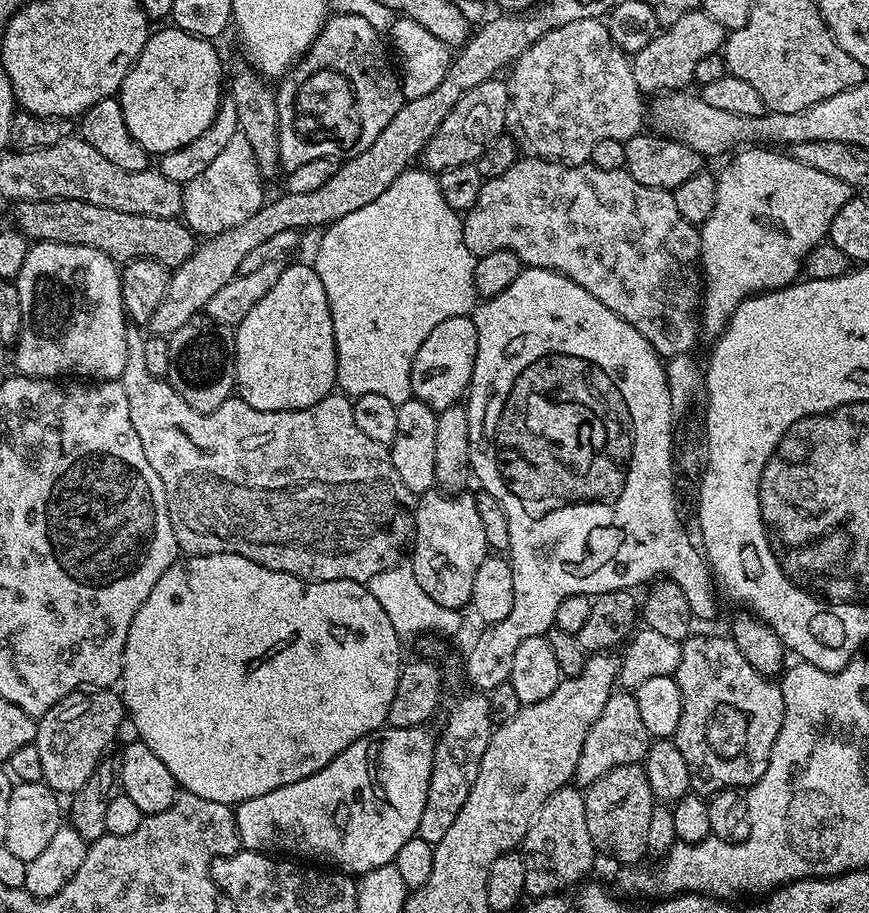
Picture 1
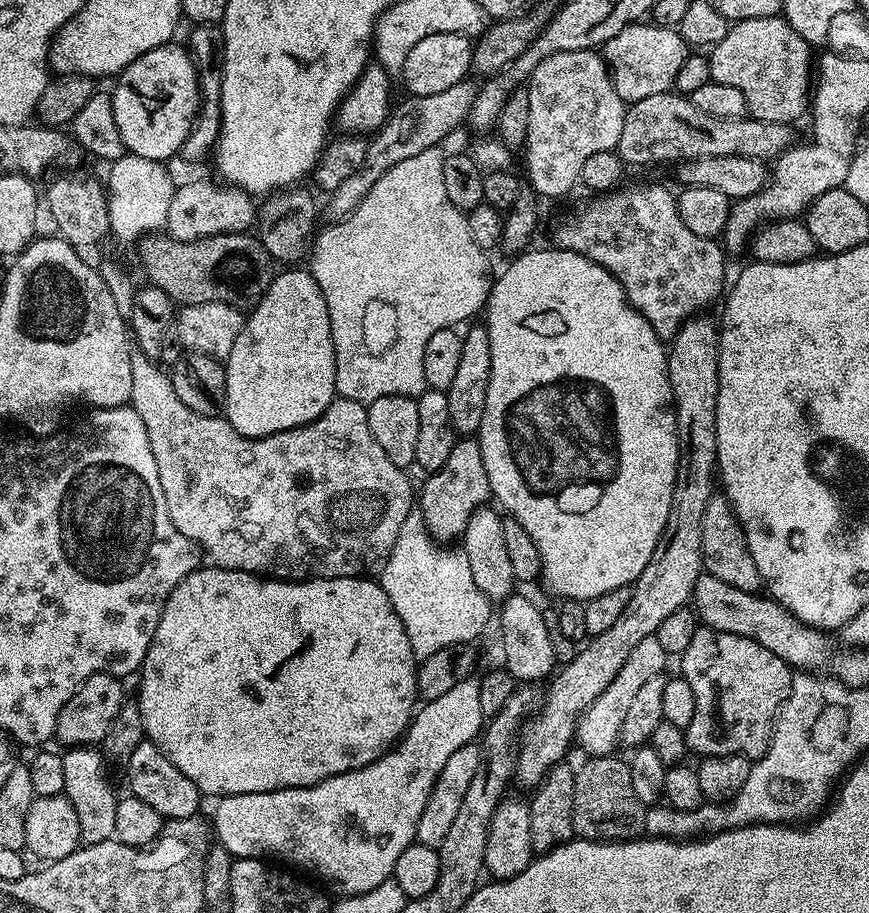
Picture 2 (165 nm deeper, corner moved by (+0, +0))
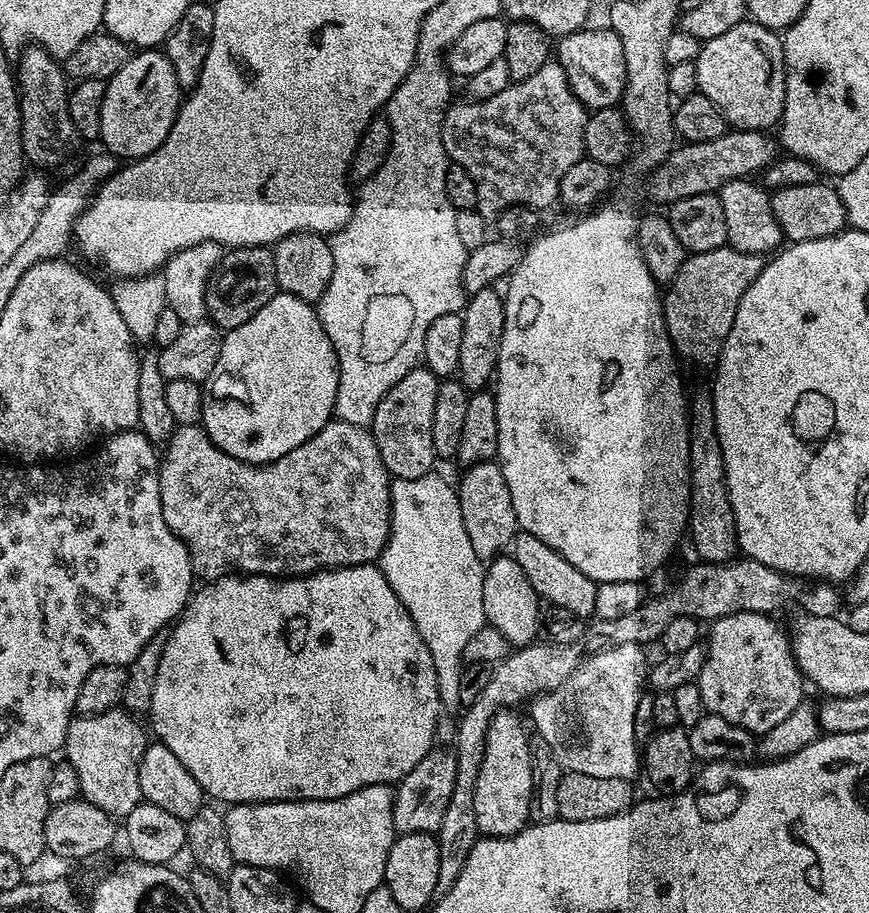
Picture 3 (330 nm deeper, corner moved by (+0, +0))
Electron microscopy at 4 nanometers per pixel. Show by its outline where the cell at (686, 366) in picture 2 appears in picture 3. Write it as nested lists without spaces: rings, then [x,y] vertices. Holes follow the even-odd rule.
[[[727,246],[685,255],[678,274],[674,274],[674,278],[667,285],[668,292],[666,288],[662,296],[668,337],[681,361],[689,360],[700,368],[706,367],[707,364],[715,365],[719,361],[722,346],[730,334],[730,326],[734,326],[734,314],[738,314],[738,302],[742,302],[742,294],[750,290],[750,282],[754,282],[754,278],[762,274],[765,263],[764,256],[746,254]]]

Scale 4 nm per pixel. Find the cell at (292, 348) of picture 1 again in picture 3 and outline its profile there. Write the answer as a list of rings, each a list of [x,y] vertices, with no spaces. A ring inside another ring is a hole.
[[[277,291],[250,322],[242,322],[242,326],[223,333],[218,362],[214,362],[214,370],[203,389],[204,409],[200,415],[203,430],[214,446],[226,454],[247,464],[269,464],[290,454],[294,446],[302,446],[302,442],[314,438],[333,419],[339,381],[334,342],[330,342],[330,334],[322,326],[319,311],[309,301]]]

